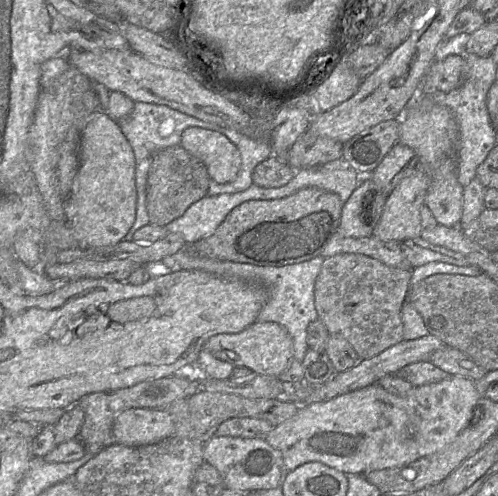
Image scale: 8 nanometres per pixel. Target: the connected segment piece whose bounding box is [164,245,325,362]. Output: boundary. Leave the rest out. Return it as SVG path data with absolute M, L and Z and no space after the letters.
M188 245L177 253L166 257L164 265L171 272L201 270L227 280L237 280L264 292L265 303L257 316L258 322L276 322L284 326L293 342L293 360L302 362L307 350L307 327L318 319L314 303L314 288L325 260L322 256L290 265L259 266L248 263L225 261L191 254Z

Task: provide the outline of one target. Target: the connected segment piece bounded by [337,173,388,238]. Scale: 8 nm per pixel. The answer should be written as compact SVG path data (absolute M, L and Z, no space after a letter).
M371 173L344 203L337 231L343 236L353 238L373 235L387 197L373 182Z

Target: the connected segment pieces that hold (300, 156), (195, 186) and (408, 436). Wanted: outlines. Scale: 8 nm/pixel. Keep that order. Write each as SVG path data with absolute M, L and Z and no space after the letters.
M308 128L289 149L286 163L295 170L323 165L341 158L343 145Z
M182 145L157 152L148 173L146 208L150 224L165 227L182 217L187 209L207 196L210 177L204 163L190 154Z
M451 376L443 381L414 387L405 396L389 393L377 384L354 390L329 401L302 405L290 419L268 434L265 441L283 456L285 473L307 462L321 462L344 474L363 474L407 465L433 454L453 441L470 425L470 415L478 406L478 422L482 418L481 395L475 381Z

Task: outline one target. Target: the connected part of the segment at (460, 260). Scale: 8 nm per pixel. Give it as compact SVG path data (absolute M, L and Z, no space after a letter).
M420 237L401 241L400 247L413 269L429 262L472 266L462 254L442 246L431 244Z

